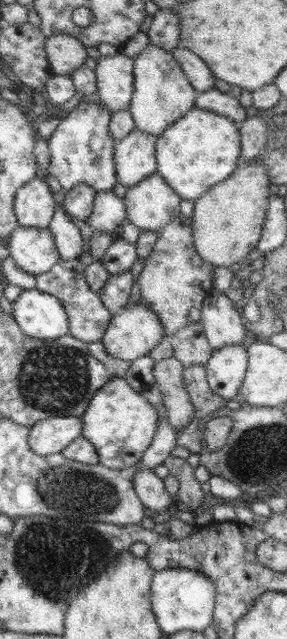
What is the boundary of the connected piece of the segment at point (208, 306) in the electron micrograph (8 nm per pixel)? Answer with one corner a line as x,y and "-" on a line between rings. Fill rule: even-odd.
215,288
202,303
200,323
212,350
241,345
248,334
233,300

